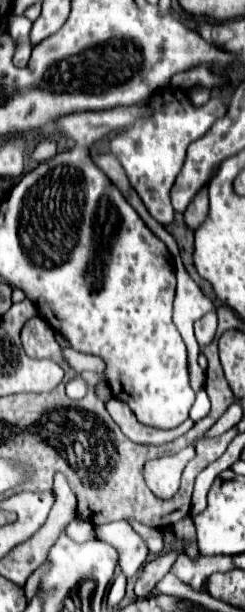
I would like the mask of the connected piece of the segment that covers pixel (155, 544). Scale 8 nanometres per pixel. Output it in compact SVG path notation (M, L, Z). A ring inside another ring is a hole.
M131 520L131 524L133 524L133 528L141 534L141 536L145 536L147 538L147 544L149 544L149 550L151 550L151 554L153 556L159 556L161 552L163 552L163 540L161 540L161 536L159 536L159 530L153 530L153 528L145 528L145 526L139 526L137 522L133 522Z

